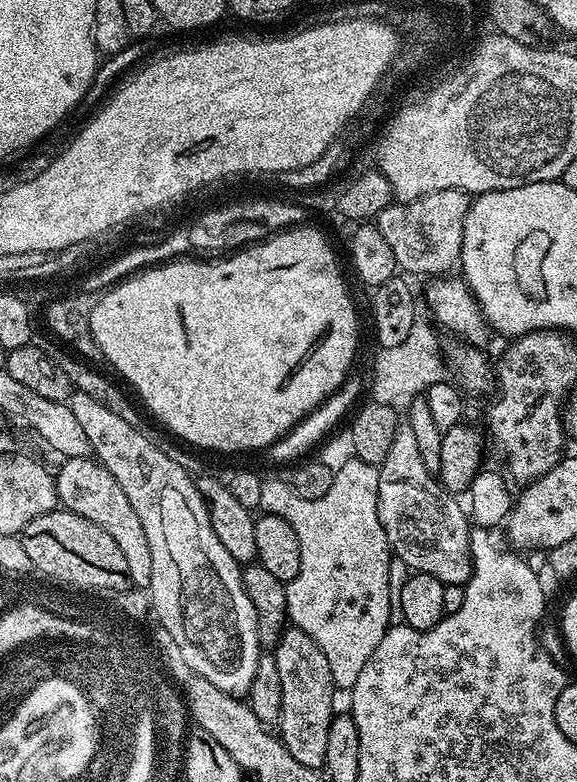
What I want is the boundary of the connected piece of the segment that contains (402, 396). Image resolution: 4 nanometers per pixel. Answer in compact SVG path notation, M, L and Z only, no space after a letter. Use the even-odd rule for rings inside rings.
M418 316L405 341L398 346L379 347L376 350L370 384L373 403L395 408L398 412L407 411L420 393L446 378L446 364L441 353L440 356L438 354L436 347L440 342L435 331L437 329L427 317Z

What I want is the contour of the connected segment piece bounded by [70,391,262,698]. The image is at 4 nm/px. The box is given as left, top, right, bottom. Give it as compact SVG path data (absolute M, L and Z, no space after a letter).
M73 391L70 407L82 430L86 430L86 438L90 438L92 456L110 470L114 478L118 478L118 486L126 490L126 498L130 498L138 522L142 522L150 550L150 595L155 619L160 619L161 626L172 635L173 642L180 647L185 662L193 668L191 671L195 675L214 682L214 686L226 694L247 697L262 655L258 618L254 614L254 602L250 602L250 594L246 594L244 589L241 565L230 558L230 550L218 542L218 534L214 534L214 526L210 526L208 507L196 489L196 480L188 477L187 470L174 457L156 448L155 442L146 433L139 432L141 429L137 425L126 422L126 418L118 418L114 410L90 398L90 394Z

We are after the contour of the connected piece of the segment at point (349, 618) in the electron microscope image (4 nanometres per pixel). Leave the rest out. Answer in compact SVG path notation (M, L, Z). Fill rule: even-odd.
M349 458L341 468L339 466L335 469L330 490L322 498L317 498L313 501L306 501L305 498L296 496L293 493L291 483L287 479L270 480L268 478L264 480L264 485L262 486L259 511L269 516L286 518L286 522L290 522L290 526L294 526L294 534L298 534L298 547L302 549L302 563L298 574L284 585L284 589L286 590L286 606L288 607L288 620L295 627L306 630L306 634L310 634L310 638L314 638L314 642L318 642L318 650L322 650L322 654L326 654L326 662L330 662L332 683L337 689L344 688L344 690L350 690L354 686L354 682L358 682L358 674L362 674L362 666L366 666L366 662L370 662L370 654L374 654L378 642L382 642L382 638L388 633L390 627L388 619L394 616L394 584L392 588L392 564L394 565L394 557L392 549L388 547L386 530L382 530L382 522L378 518L379 477L380 469L377 465Z

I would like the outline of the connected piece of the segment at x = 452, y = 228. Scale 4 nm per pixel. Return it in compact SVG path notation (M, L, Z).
M434 190L407 202L393 202L375 218L375 226L386 238L401 273L439 278L459 265L466 214L473 197L462 190Z

